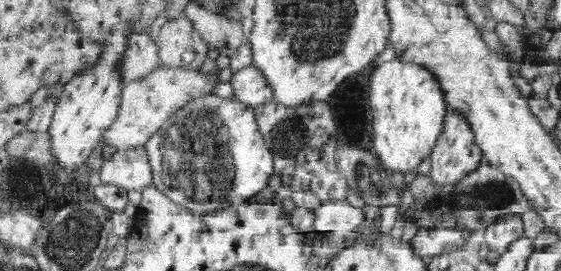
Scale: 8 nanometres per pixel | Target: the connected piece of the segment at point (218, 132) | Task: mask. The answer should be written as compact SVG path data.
M212 93L190 101L182 113L172 115L145 145L152 166L153 185L195 214L206 215L229 205L253 200L274 174L273 153L270 153L260 132L254 110L236 97L221 98Z

